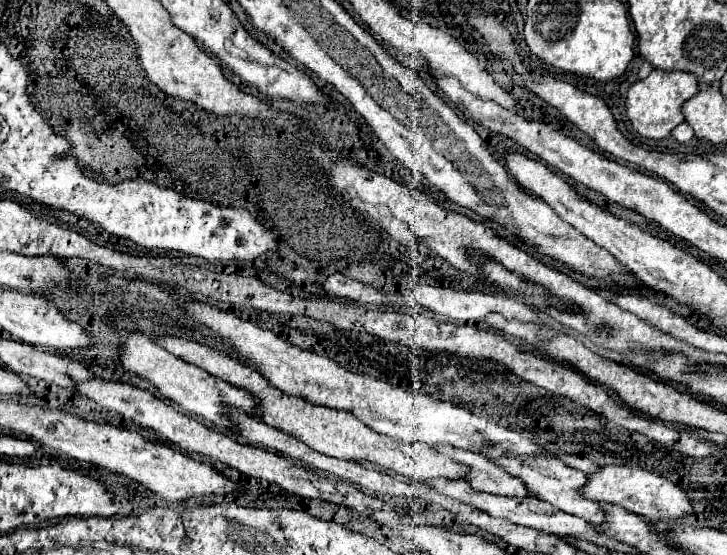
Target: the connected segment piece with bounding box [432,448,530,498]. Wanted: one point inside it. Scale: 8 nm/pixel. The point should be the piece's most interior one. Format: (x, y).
(486, 477)

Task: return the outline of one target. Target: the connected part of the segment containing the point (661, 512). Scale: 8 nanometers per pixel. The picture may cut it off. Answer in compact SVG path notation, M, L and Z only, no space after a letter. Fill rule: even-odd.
M602 466L596 472L588 474L588 480L584 484L584 488L580 488L580 494L588 500L596 500L596 502L610 502L610 504L618 504L630 512L636 514L644 514L650 518L650 522L658 522L658 520L676 520L684 514L692 514L692 506L688 496L682 492L680 486L672 484L670 480L642 470L638 466Z

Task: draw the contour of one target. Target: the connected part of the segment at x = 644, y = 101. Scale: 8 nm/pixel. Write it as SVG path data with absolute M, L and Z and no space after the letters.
M652 70L648 78L638 80L630 86L626 98L626 114L634 130L644 138L666 138L670 132L684 122L682 104L698 92L698 80L690 72L664 72Z

